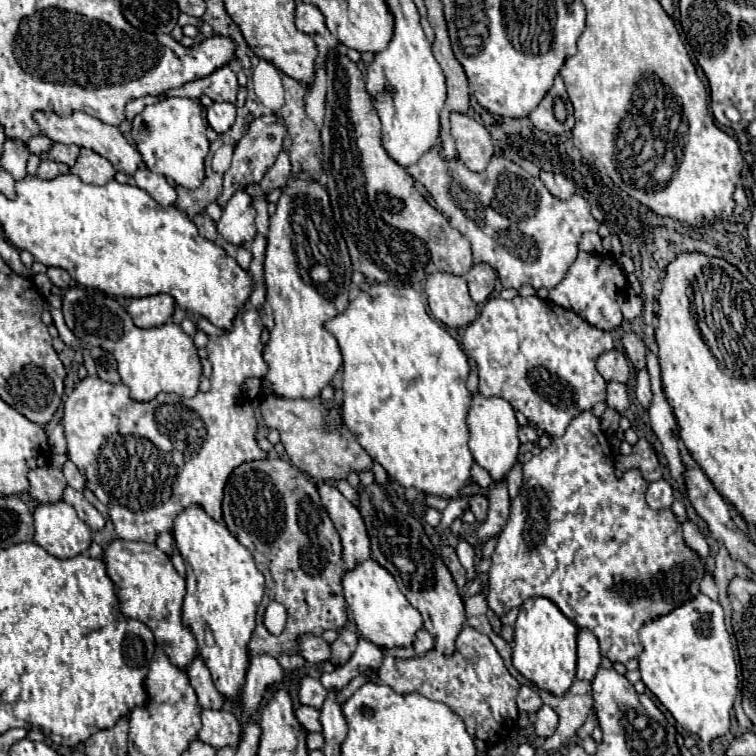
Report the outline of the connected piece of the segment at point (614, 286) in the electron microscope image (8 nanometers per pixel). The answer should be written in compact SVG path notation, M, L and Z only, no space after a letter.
M579 251L577 261L571 265L567 277L549 291L549 299L565 309L575 311L583 319L587 319L591 325L599 329L615 329L621 325L621 303L627 297L627 277L623 269L615 263L615 259L607 255L595 255Z

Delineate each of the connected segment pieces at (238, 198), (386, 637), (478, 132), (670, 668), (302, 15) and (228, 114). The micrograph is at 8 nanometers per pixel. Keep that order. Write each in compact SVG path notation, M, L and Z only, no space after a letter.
M239 189L231 201L227 201L223 217L217 223L217 231L233 245L251 243L255 239L255 209L251 195L245 189Z
M375 559L361 561L355 565L355 569L345 571L341 585L345 601L353 611L357 629L365 639L385 649L413 645L415 633L423 627L423 619L419 617L419 611L407 601L407 597L403 597L395 577L387 573L387 569L383 569Z
M451 113L451 137L455 139L461 161L471 171L483 171L493 155L493 139L489 131L473 117Z
M699 593L699 597L693 597L691 601L687 601L687 605L679 605L679 609L647 621L647 625L639 629L639 641L643 645L643 651L639 653L641 679L651 689L651 693L671 711L675 721L685 731L699 735L701 741L711 741L725 735L731 725L731 709L737 697L739 679L721 605Z
M297 1L295 23L297 23L297 29L307 35L315 35L315 33L323 35L327 31L325 17L321 15L321 11L315 5L307 5L303 1Z
M213 103L207 109L207 121L215 133L219 135L225 133L235 121L235 105L233 103Z

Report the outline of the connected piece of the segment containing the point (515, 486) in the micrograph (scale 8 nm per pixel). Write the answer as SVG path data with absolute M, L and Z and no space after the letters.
M517 461L517 465L511 469L511 473L507 475L507 489L509 489L509 497L515 497L519 493L521 487L521 471L523 471L523 463Z

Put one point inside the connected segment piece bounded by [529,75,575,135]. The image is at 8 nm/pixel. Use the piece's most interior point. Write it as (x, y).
(554, 114)

